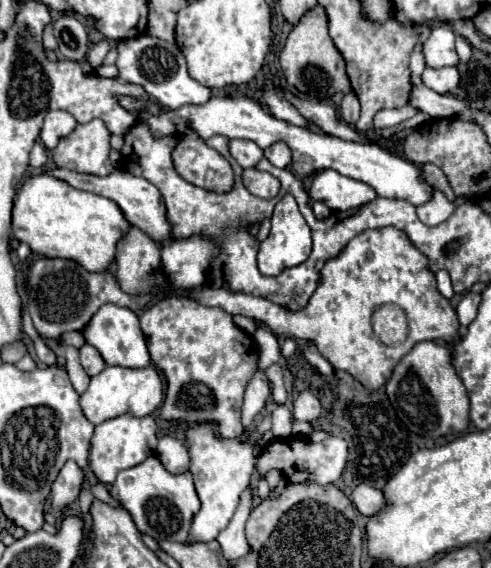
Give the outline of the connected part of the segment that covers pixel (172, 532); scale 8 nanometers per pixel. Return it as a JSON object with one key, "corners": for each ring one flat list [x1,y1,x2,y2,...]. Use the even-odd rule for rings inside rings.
{"corners":[[148,456,148,460,144,460,142,464,120,472,116,482,110,486,110,494,130,512,138,530,150,534,156,540,186,542,190,524,200,510,200,500,194,490,192,476,188,472,180,476,170,474,156,456]]}

